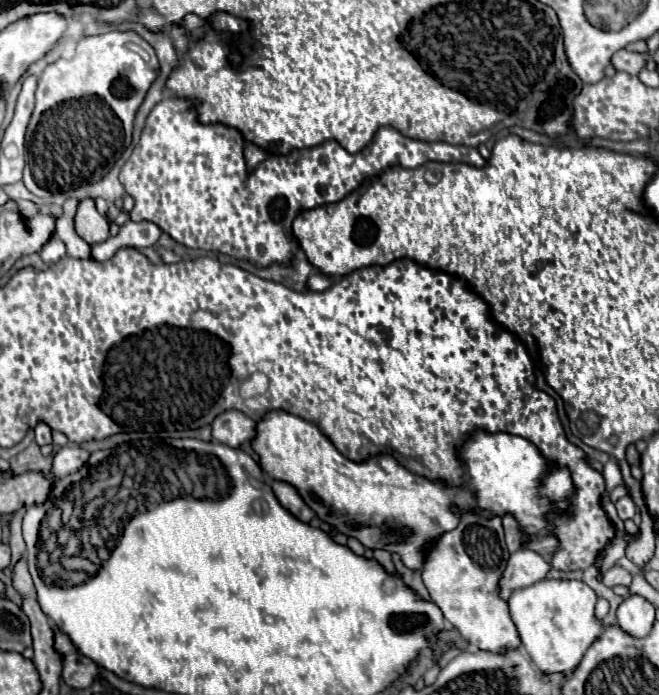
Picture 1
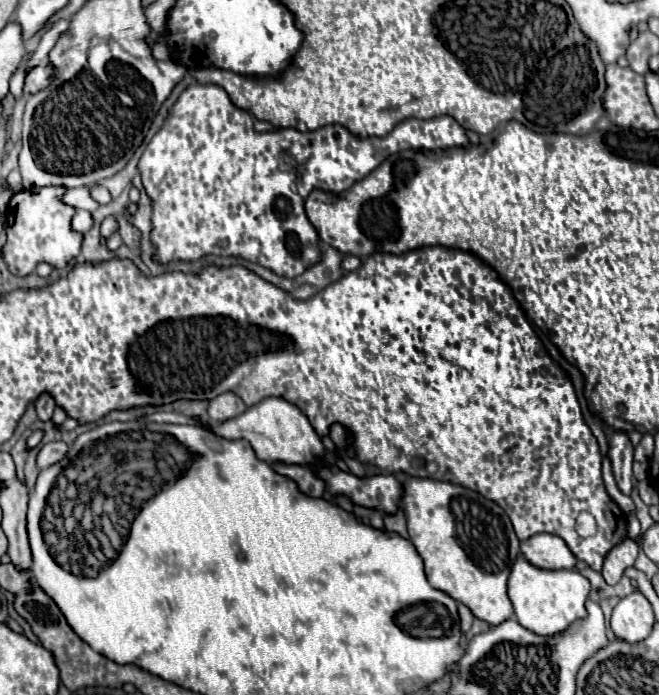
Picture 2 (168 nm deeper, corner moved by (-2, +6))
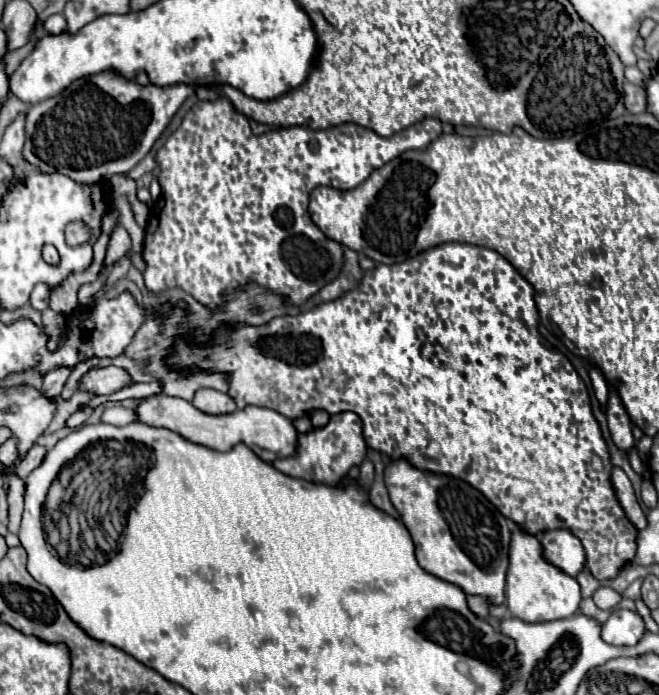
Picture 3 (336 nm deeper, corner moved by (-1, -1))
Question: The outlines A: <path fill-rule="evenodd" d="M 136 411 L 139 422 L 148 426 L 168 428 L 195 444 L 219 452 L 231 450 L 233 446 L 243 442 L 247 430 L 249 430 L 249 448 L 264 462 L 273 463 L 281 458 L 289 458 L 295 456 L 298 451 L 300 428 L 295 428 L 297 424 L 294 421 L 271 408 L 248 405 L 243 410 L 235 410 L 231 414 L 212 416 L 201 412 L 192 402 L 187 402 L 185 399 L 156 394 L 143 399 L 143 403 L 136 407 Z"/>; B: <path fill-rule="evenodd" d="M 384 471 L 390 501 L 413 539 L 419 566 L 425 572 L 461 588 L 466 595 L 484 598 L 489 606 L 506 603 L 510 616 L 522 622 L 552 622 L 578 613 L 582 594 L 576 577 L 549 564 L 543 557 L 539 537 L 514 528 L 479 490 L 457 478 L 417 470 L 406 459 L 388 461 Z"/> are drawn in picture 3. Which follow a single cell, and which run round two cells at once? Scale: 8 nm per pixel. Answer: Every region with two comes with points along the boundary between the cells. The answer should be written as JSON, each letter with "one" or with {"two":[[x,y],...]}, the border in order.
{"A":"one","B":{"two":[[513,527],[505,574],[504,592],[506,602]]}}

